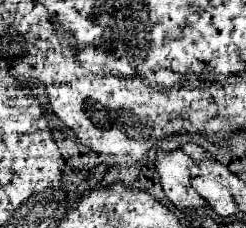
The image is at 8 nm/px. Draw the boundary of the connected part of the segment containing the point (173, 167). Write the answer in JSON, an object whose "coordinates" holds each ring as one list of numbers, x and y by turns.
{"coordinates":[[157,151,155,169,167,199,181,211,207,205,207,201,191,187,191,179,199,173,199,165,181,151]]}

